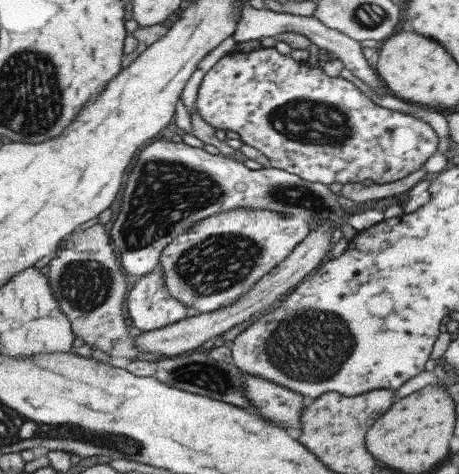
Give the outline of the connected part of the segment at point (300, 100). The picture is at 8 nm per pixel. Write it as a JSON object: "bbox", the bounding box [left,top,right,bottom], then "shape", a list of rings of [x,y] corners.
{"bbox":[196,43,438,185],"shape":[[[270,43],[264,48],[248,53],[232,52],[225,55],[206,75],[203,79],[196,108],[200,116],[209,125],[215,129],[233,130],[241,136],[241,141],[259,150],[271,162],[270,166],[287,170],[293,174],[297,174],[301,178],[309,182],[320,182],[328,185],[331,182],[345,183],[360,183],[363,180],[371,180],[375,184],[385,184],[399,180],[416,170],[423,168],[425,160],[438,150],[438,136],[435,131],[422,120],[408,114],[401,114],[388,108],[377,106],[368,96],[363,95],[357,87],[343,77],[330,77],[326,75],[321,68],[309,68],[309,65],[304,61],[293,60],[290,55],[283,55],[277,52],[274,46]]]}

